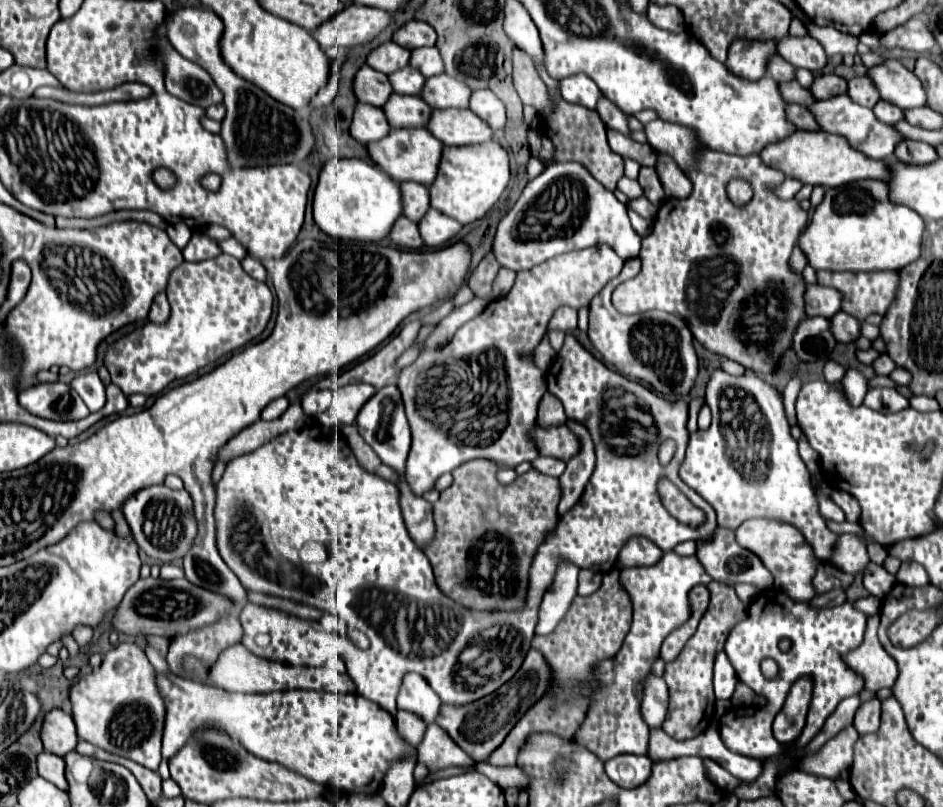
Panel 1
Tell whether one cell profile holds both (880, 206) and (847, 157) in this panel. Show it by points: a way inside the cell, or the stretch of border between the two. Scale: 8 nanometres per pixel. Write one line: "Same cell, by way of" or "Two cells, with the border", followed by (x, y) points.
Two cells, with the border (825, 188), (839, 187), (840, 185), (845, 185), (848, 183), (853, 183), (864, 179), (877, 179), (884, 180), (885, 182), (887, 182)

